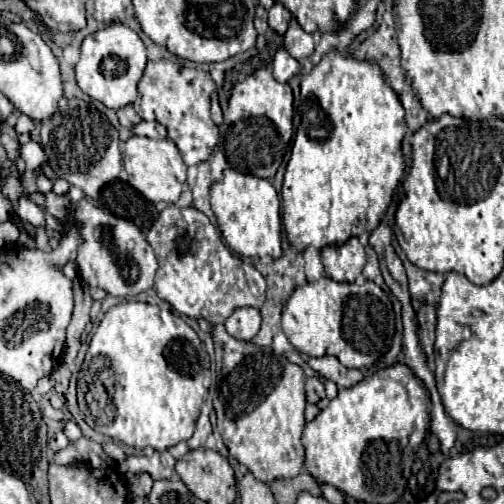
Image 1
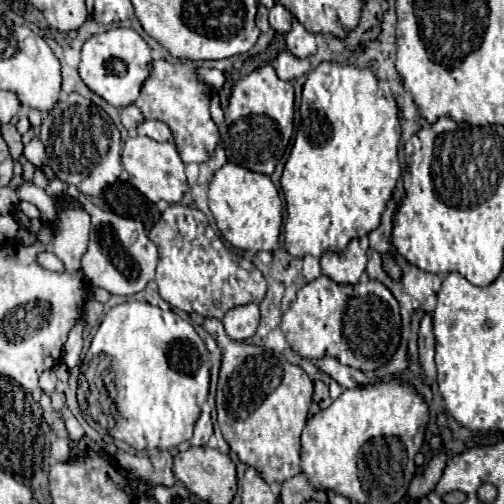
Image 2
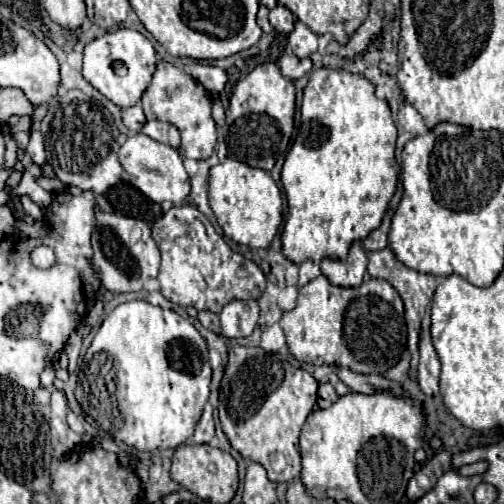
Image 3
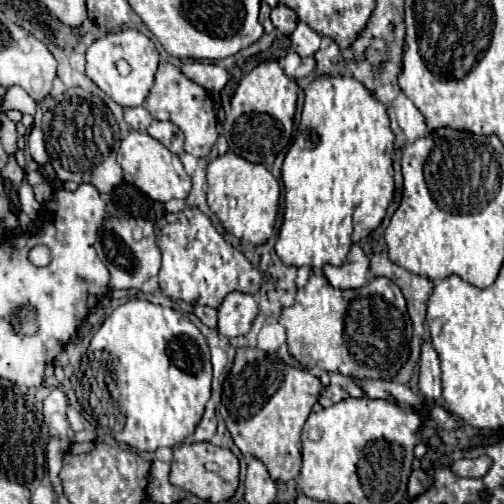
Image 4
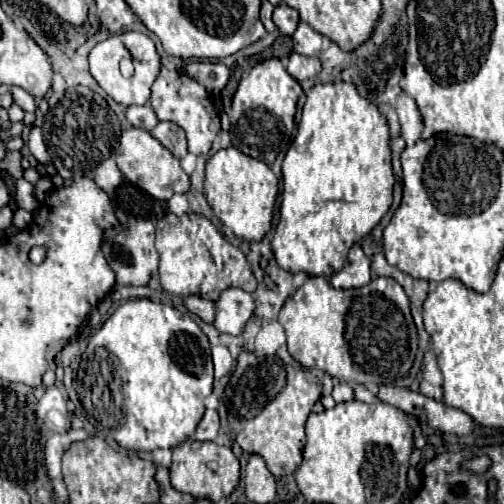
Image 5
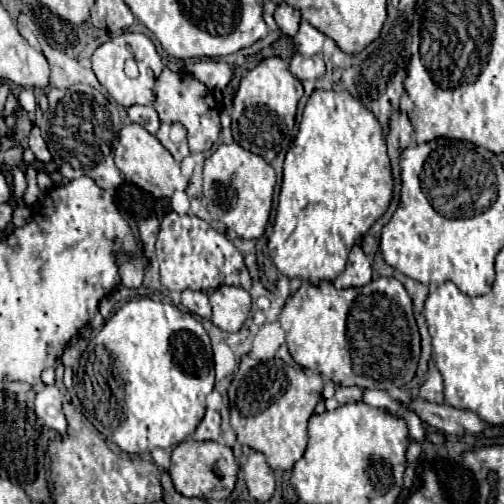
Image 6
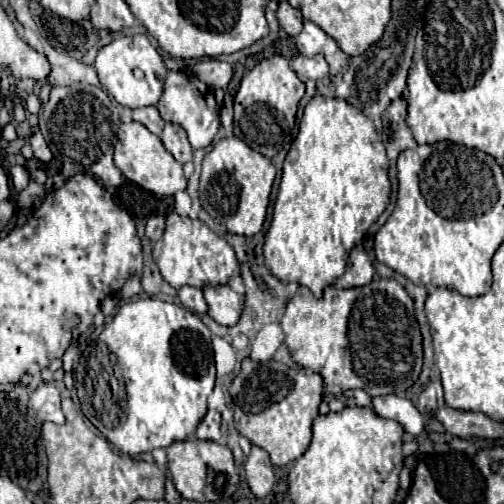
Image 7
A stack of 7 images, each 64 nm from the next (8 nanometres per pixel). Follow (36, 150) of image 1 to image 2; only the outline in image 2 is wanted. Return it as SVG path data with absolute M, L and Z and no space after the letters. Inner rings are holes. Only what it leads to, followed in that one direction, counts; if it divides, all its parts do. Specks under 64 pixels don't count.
M32 138L32 142L28 142L28 144L24 146L24 156L26 156L28 162L32 162L36 168L40 168L42 162L44 162L44 158L46 158L42 142L40 142L38 138Z

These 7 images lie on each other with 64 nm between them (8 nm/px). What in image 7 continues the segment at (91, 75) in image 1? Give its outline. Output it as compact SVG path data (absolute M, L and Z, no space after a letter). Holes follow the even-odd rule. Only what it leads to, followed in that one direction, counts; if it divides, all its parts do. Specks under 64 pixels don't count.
M134 34L134 36L120 36L100 48L96 56L96 72L100 78L100 84L108 90L110 96L116 98L118 104L128 108L140 108L140 106L154 106L162 94L162 80L166 76L166 66L158 50L152 46L146 34ZM132 68L140 68L144 72L142 78L134 78Z

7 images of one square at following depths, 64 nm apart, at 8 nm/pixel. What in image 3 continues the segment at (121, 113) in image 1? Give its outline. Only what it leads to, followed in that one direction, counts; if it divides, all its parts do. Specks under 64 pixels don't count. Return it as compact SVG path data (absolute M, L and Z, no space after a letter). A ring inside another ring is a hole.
M142 108L124 110L124 112L122 112L122 122L124 122L124 126L126 126L130 132L140 130L140 126L144 124L144 112L142 112Z

